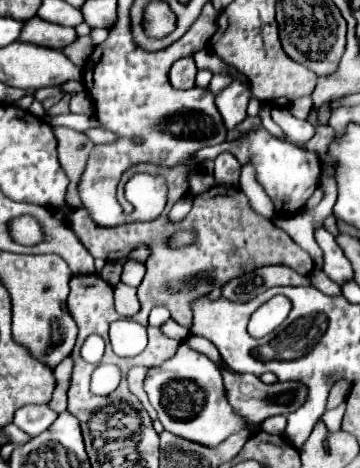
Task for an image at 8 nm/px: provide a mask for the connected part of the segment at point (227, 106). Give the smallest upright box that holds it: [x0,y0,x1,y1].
[216,78,252,130]

